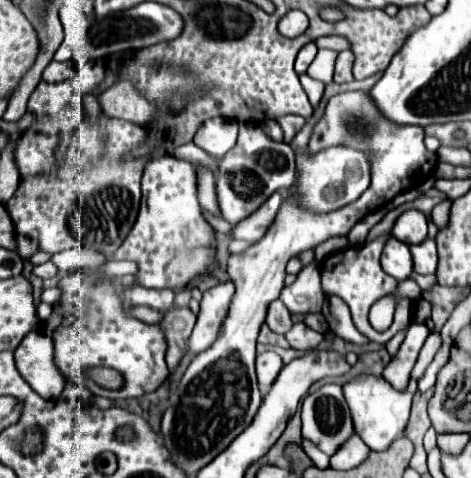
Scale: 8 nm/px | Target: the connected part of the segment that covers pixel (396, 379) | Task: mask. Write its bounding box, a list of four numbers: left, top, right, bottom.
[383,321,431,391]

